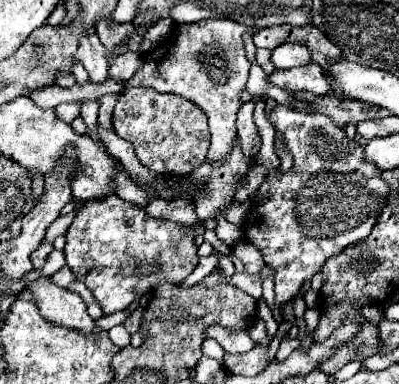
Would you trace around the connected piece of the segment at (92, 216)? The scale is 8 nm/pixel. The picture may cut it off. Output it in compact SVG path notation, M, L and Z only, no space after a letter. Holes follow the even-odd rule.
M110 195L106 199L86 201L78 209L66 231L64 255L68 267L77 279L86 283L104 315L110 315L124 311L138 295L148 293L154 283L184 281L198 265L196 249L198 245L194 243L194 235L184 233L178 223L154 219L146 215L142 207ZM140 261L162 263L162 271L158 271L158 275L150 275L150 279L138 279L134 275L134 267L138 267Z

